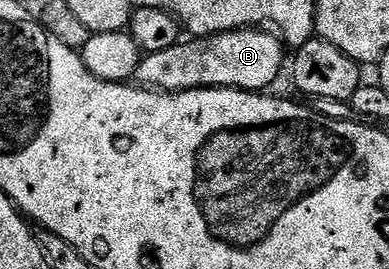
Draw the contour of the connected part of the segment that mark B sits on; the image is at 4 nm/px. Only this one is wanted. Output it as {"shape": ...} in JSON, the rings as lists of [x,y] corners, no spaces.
{"shape":[[[266,28],[229,30],[223,34],[209,34],[207,38],[194,36],[179,41],[172,48],[145,55],[137,66],[134,78],[145,89],[161,93],[205,90],[216,86],[262,92],[265,86],[277,80],[282,70],[282,61],[288,58],[285,52],[281,37]]]}

